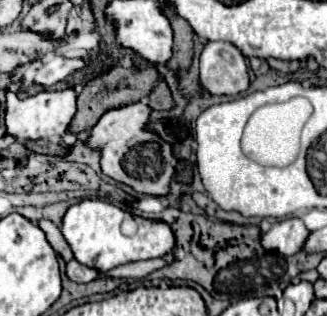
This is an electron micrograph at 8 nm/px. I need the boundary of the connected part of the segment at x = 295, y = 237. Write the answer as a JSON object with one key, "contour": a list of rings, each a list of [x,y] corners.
{"contour":[[[293,217],[275,223],[267,233],[263,233],[261,245],[269,251],[279,249],[281,255],[295,255],[303,249],[305,237],[309,237],[309,229],[305,227],[303,219]]]}

